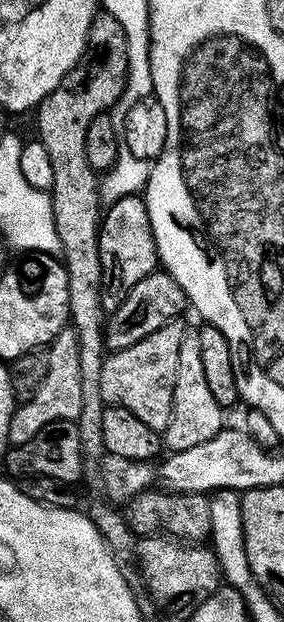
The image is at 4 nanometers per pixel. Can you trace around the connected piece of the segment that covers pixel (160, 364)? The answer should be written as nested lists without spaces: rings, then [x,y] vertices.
[[[182,319],[170,320],[168,324],[161,326],[161,330],[149,334],[149,338],[141,338],[141,342],[120,352],[112,352],[104,359],[101,366],[101,398],[107,406],[121,406],[137,414],[137,418],[141,418],[145,426],[153,426],[153,430],[160,433],[167,429],[173,414],[173,386],[175,385],[179,347],[185,335],[183,323]]]

